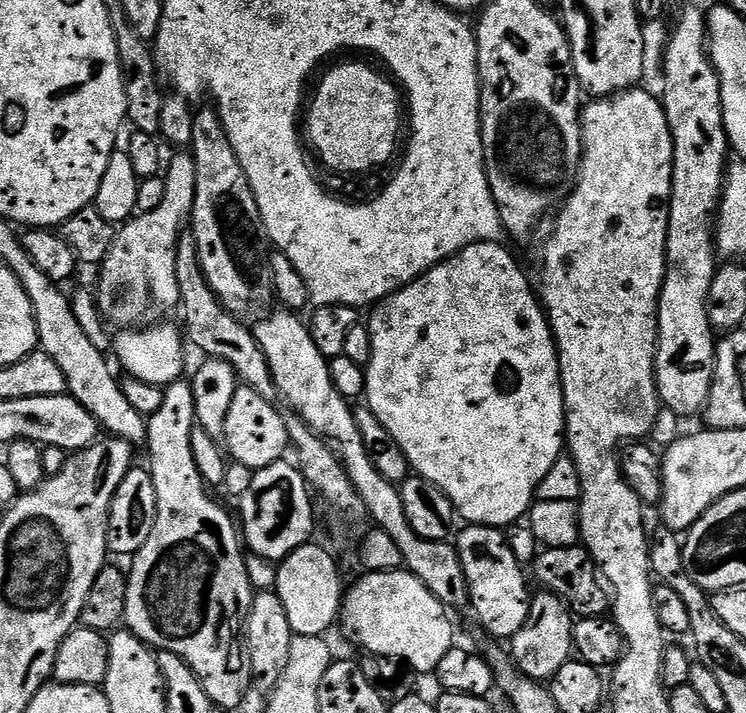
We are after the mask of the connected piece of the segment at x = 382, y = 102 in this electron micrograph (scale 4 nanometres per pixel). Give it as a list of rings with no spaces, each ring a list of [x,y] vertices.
[[[348,62],[334,67],[321,80],[308,112],[308,136],[330,169],[360,174],[391,160],[400,136],[404,106],[397,85],[384,76],[366,64]]]

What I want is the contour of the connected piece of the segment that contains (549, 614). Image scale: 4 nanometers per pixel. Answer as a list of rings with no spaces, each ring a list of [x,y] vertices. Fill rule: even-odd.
[[[537,591],[532,598],[526,626],[522,626],[522,630],[518,630],[518,634],[510,641],[511,659],[520,672],[531,680],[551,681],[552,676],[558,674],[558,670],[562,670],[568,660],[573,659],[573,627],[574,616],[568,605],[552,592]]]

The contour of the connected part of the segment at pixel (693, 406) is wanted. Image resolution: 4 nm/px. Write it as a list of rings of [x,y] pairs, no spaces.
[[[688,4],[680,12],[672,33],[668,36],[668,45],[664,48],[664,92],[662,91],[662,103],[666,110],[666,118],[670,122],[670,134],[674,142],[674,170],[672,171],[672,204],[668,215],[668,272],[664,275],[664,285],[660,291],[660,313],[658,314],[658,326],[656,327],[656,388],[660,391],[660,399],[663,407],[680,416],[696,416],[708,407],[712,379],[716,377],[716,345],[717,333],[712,331],[710,318],[708,317],[708,295],[713,278],[716,277],[718,267],[718,249],[714,239],[714,217],[720,207],[720,195],[724,193],[724,178],[726,175],[726,163],[724,159],[730,156],[728,135],[724,129],[724,115],[722,114],[722,94],[720,93],[720,79],[716,73],[716,67],[712,65],[712,55],[708,53],[708,22],[705,9],[695,8]]]

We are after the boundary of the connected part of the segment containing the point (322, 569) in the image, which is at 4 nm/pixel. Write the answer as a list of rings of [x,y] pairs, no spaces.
[[[316,542],[303,544],[294,554],[279,561],[276,569],[275,592],[286,606],[286,618],[297,636],[324,636],[337,623],[342,607],[342,587],[340,588],[340,568],[336,560]]]

